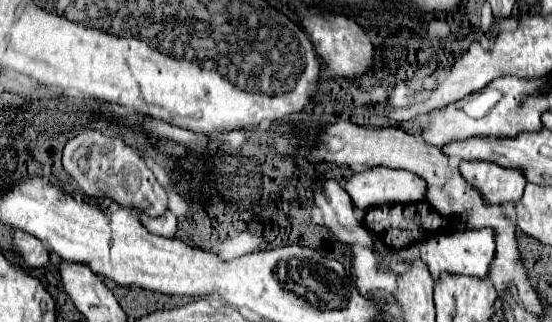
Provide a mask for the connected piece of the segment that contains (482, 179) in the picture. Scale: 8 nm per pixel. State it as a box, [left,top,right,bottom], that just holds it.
[459,160,527,204]

